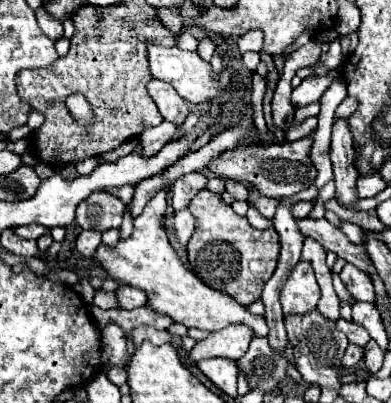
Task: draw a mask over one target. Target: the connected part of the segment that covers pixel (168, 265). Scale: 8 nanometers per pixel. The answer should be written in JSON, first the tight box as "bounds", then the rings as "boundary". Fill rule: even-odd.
{"bounds":[95,188,269,336],"boundary":[[[163,188],[149,200],[143,214],[135,220],[133,234],[127,240],[121,240],[115,248],[107,248],[101,244],[95,252],[97,262],[107,270],[111,278],[119,280],[121,284],[129,284],[145,290],[149,296],[149,304],[147,304],[149,308],[169,314],[175,322],[187,328],[195,326],[207,332],[217,332],[227,324],[245,324],[255,332],[255,336],[267,336],[269,328],[263,316],[251,314],[245,306],[237,304],[233,296],[209,288],[191,270],[183,266],[181,258],[169,244],[169,238],[161,226],[161,216],[165,214],[167,208],[165,198],[167,198],[167,190]]]}

